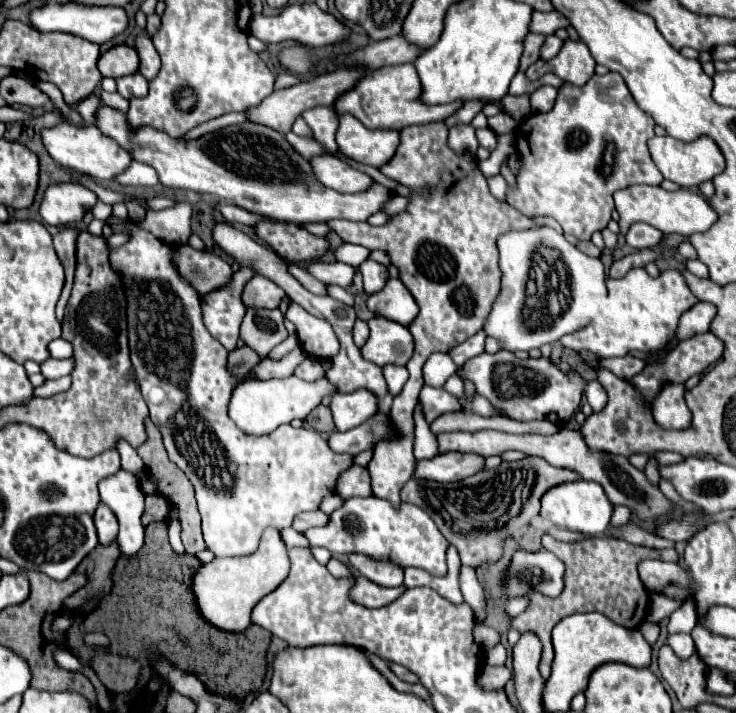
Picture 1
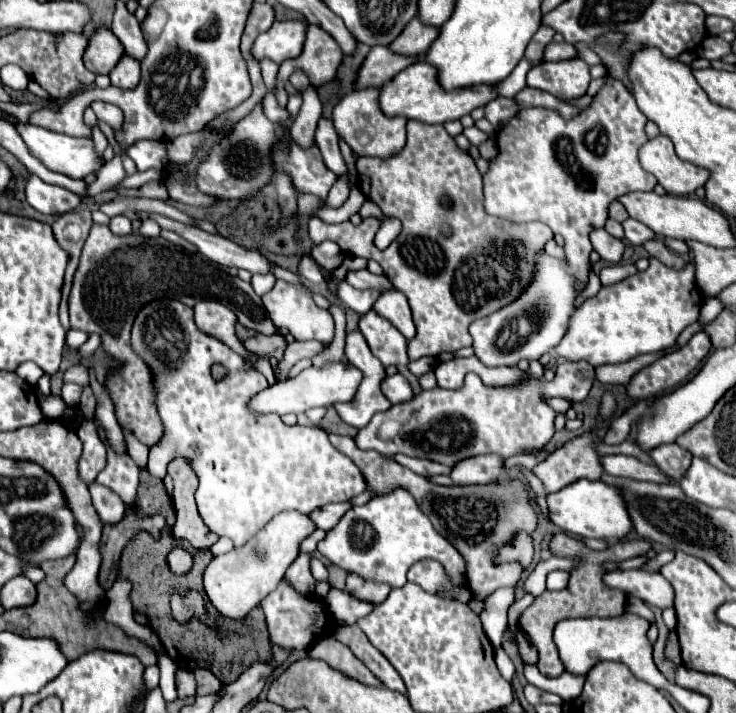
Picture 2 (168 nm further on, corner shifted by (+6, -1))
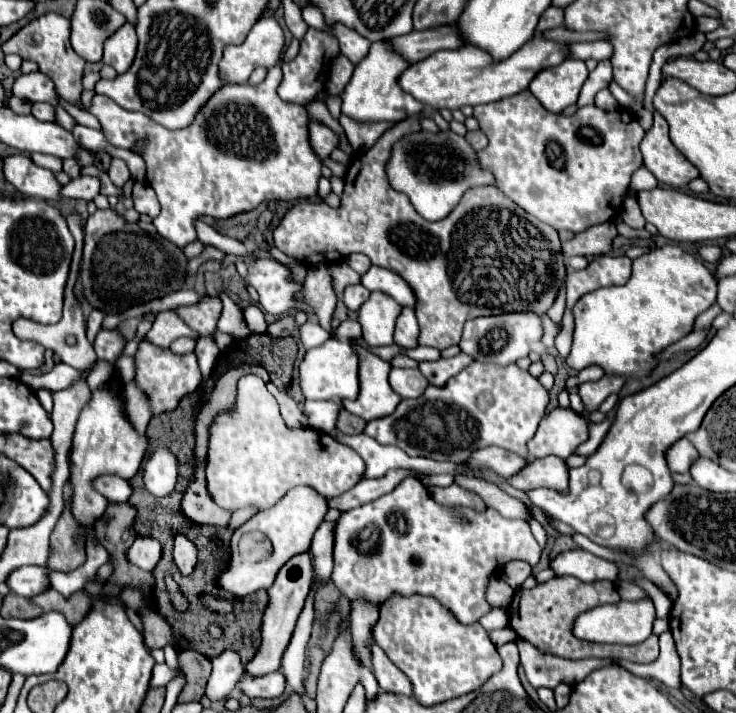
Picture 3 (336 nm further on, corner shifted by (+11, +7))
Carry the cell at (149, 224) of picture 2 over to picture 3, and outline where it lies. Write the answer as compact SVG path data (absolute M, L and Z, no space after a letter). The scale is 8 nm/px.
M135 182L133 186L133 202L135 202L135 210L139 214L147 214L149 218L155 218L159 214L159 202L157 196L153 192L153 188L147 182Z

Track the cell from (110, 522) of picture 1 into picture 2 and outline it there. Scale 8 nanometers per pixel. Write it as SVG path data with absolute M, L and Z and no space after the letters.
M90 482L88 490L92 494L94 508L102 516L104 524L116 524L116 522L122 520L126 504L120 500L120 496L116 492L112 492L110 488L106 488L106 486L98 484L98 482Z

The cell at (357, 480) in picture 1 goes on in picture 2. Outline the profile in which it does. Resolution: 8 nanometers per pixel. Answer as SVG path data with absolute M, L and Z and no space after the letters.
M330 434L330 442L336 450L346 454L364 474L368 488L382 494L390 494L396 488L408 490L420 510L432 520L434 528L450 542L468 562L468 584L470 590L478 600L484 600L494 590L502 586L514 586L520 580L522 568L518 564L500 564L496 566L492 562L494 554L498 552L498 546L506 542L506 538L516 530L534 532L538 512L528 504L530 492L522 486L518 480L502 480L498 484L482 484L482 486L438 486L432 484L428 478L422 478L414 474L412 470L402 468L400 464L394 464L392 458L382 456L374 450L360 450L350 436L338 436Z

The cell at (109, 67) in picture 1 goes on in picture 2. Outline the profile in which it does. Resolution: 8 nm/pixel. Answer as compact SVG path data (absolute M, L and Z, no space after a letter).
M98 28L90 34L84 50L84 66L94 74L110 74L122 58L124 48L120 40L108 28Z

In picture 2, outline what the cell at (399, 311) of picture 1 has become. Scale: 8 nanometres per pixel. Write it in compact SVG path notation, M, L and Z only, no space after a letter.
M398 290L384 292L376 300L374 310L380 316L388 318L404 334L406 340L410 340L416 334L416 328L414 328L414 322L412 322L412 312L410 312L408 300L406 300L406 296L402 292L398 292Z

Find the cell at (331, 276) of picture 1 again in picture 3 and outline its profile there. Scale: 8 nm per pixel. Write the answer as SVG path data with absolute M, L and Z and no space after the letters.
M371 266L365 274L361 274L361 284L371 290L371 292L383 292L397 300L401 306L415 306L415 296L409 284L397 276L395 272L381 268L381 266Z

